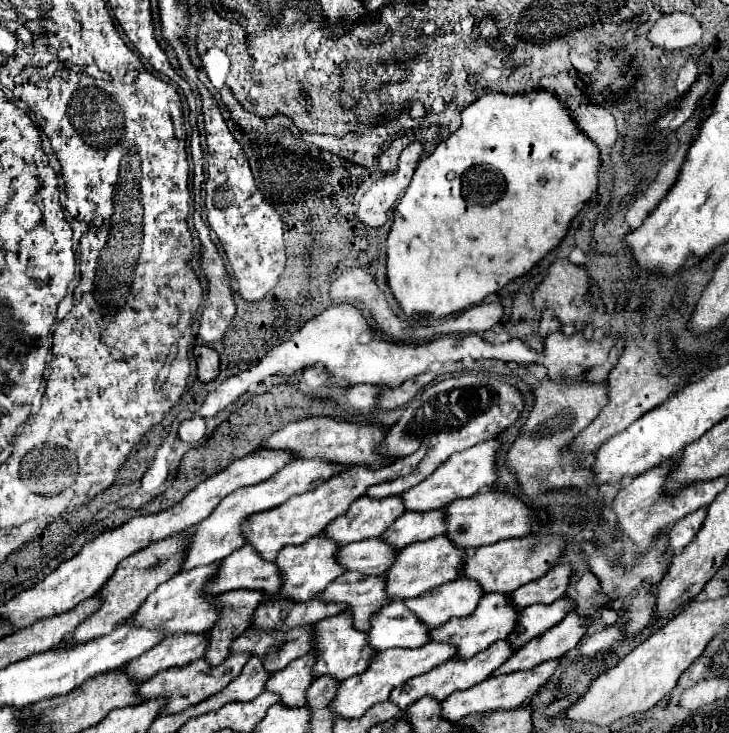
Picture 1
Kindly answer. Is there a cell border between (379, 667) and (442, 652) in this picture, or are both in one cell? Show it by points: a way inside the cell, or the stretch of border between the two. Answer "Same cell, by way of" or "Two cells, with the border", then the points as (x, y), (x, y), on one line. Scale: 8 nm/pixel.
Same cell, by way of (398, 671), (415, 668)

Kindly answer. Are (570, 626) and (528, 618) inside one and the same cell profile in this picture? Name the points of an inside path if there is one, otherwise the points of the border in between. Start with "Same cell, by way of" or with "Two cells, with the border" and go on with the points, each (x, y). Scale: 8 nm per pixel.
Two cells, with the border (514, 650), (526, 645), (527, 641), (530, 641), (533, 637), (538, 637), (546, 633), (551, 627), (558, 625), (573, 610)

